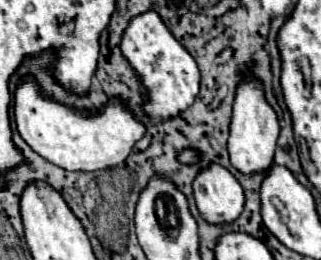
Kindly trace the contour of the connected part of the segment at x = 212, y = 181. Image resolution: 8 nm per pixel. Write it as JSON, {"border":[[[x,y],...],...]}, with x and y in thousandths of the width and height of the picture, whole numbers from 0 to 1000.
{"border":[[[682,631],[626,654],[601,700],[614,808],[651,862],[726,862],[757,815],[763,754],[745,700]]]}

